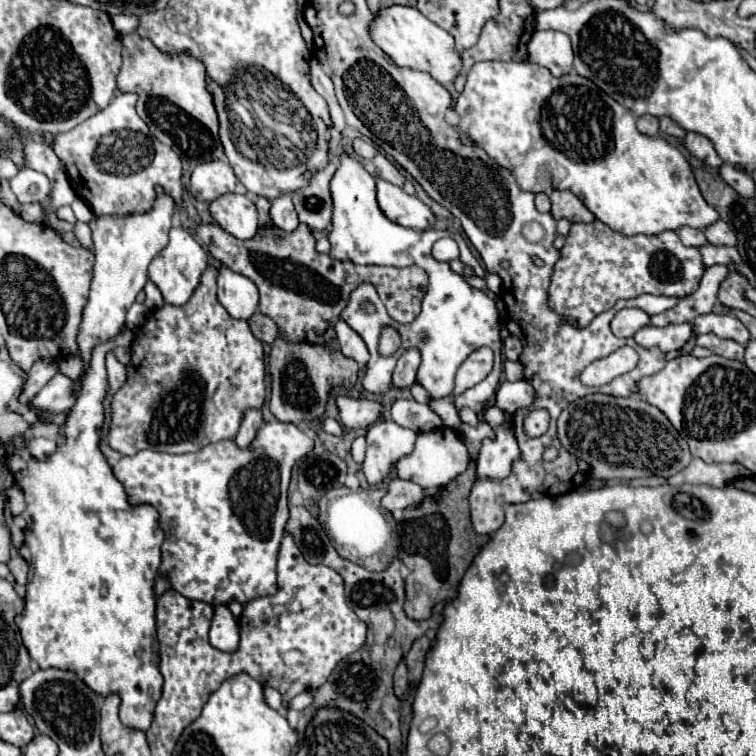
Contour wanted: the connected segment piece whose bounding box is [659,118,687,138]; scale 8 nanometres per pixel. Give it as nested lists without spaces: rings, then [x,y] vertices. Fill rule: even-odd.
[[[661,118],[661,132],[669,134],[669,136],[677,136],[677,138],[683,138],[687,132],[683,128],[679,128],[671,118]]]

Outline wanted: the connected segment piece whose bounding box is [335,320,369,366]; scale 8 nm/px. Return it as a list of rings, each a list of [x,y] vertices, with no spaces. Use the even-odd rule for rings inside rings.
[[[337,320],[335,332],[337,332],[337,340],[339,340],[339,350],[347,358],[353,358],[359,366],[365,366],[369,360],[369,352],[367,352],[367,346],[363,344],[361,336],[355,330],[351,330],[343,320]]]

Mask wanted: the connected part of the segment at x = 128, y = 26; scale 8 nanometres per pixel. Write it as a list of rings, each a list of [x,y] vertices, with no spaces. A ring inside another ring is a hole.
[[[120,14],[112,17],[112,24],[121,36],[125,36],[125,34],[133,34],[137,30],[139,18],[135,14]]]

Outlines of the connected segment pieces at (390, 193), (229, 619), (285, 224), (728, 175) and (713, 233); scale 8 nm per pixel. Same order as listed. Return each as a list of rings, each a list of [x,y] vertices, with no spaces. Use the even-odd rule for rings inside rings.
[[[377,180],[377,200],[383,214],[401,226],[427,230],[435,224],[435,214],[431,212],[431,208],[417,196],[409,196],[395,184]]]
[[[225,604],[215,608],[213,624],[211,624],[211,642],[239,642],[239,626],[233,618],[231,610]]]
[[[289,194],[271,200],[271,220],[277,228],[281,228],[285,232],[297,230],[299,218],[297,218],[297,212],[293,208],[293,202],[291,202]]]
[[[723,164],[723,166],[719,166],[719,176],[743,198],[751,198],[755,194],[755,182],[747,172],[737,170],[731,164]]]
[[[719,220],[719,224],[713,224],[711,228],[705,228],[705,238],[713,246],[737,246],[733,230],[723,220]]]

